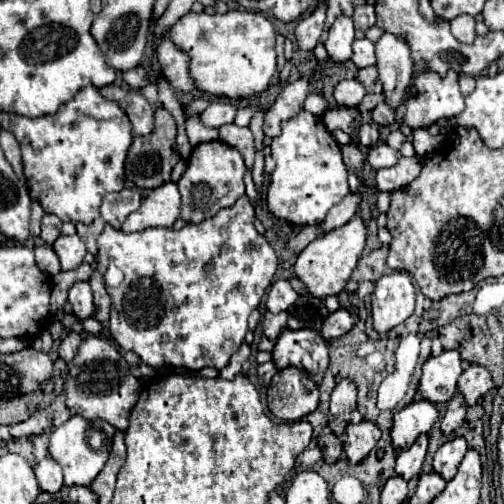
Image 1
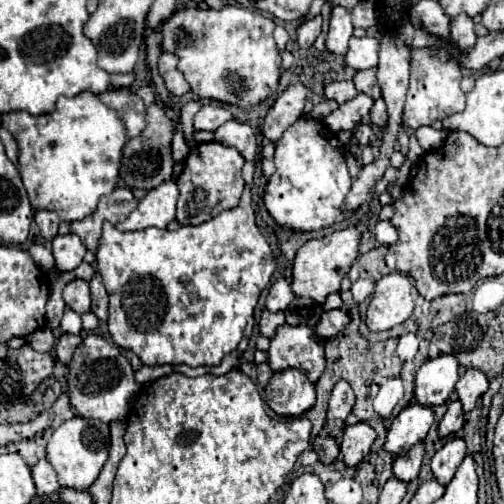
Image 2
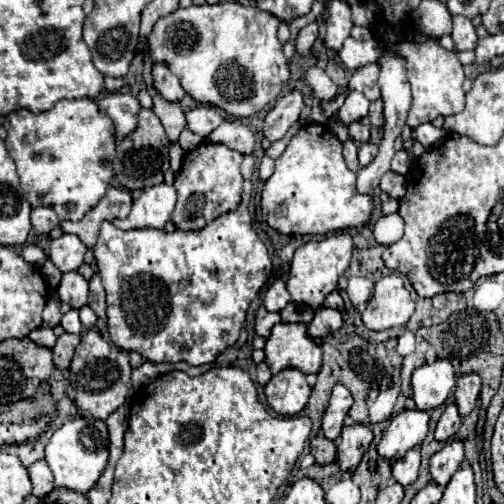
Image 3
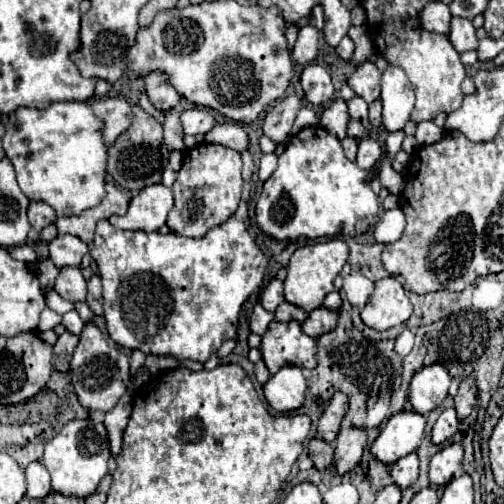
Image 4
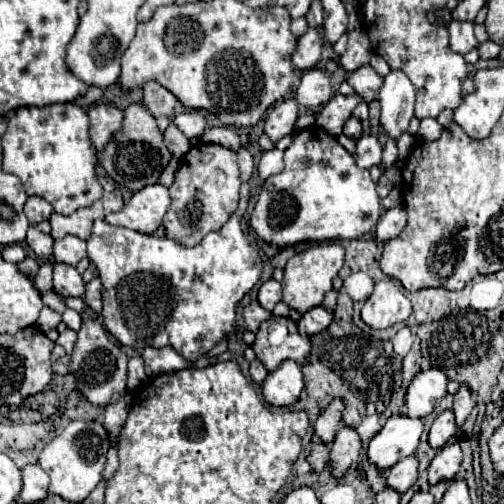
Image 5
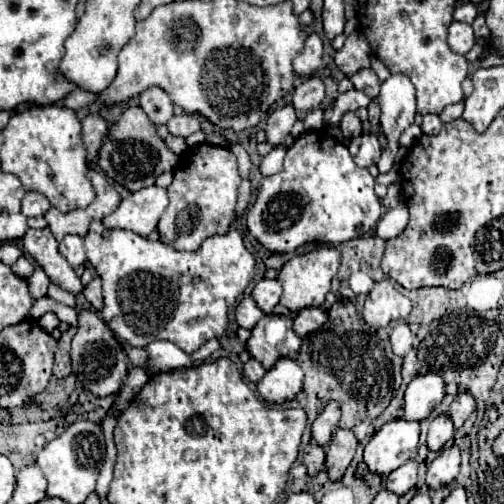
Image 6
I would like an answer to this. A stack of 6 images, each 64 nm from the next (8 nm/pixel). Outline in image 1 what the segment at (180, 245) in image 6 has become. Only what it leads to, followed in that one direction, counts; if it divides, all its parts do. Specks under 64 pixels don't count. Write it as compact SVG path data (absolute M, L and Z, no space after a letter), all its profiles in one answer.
M220 140L216 142L204 142L198 144L190 158L188 158L188 168L178 180L178 188L182 194L182 206L180 206L180 218L184 222L198 224L206 218L212 218L218 210L232 206L242 194L244 194L244 158L240 152Z

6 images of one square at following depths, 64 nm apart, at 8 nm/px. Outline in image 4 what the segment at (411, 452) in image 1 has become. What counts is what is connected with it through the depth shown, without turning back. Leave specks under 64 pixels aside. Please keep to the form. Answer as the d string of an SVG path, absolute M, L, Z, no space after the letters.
M412 452L412 454L400 458L396 464L392 464L390 476L392 476L394 484L402 490L412 486L418 480L418 456L416 456L416 452Z

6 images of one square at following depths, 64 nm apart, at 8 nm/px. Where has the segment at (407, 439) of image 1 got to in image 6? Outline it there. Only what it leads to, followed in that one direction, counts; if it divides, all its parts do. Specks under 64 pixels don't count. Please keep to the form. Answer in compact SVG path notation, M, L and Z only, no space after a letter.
M392 420L384 424L364 448L364 462L370 472L386 478L392 470L416 458L420 424Z

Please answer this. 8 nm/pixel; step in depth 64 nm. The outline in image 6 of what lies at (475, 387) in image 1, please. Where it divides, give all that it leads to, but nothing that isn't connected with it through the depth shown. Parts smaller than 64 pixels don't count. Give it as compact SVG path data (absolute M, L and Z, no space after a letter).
M464 392L464 394L456 396L456 400L452 402L450 412L448 412L452 422L454 422L454 428L460 428L466 422L466 418L472 414L474 408L476 408L476 402L474 402L474 398L470 394Z

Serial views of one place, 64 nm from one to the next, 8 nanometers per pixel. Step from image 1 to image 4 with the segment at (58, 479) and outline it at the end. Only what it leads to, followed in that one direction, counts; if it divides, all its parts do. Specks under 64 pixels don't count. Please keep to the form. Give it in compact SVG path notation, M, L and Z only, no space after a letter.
M32 462L26 466L26 486L26 496L30 498L44 498L52 492L50 474L40 462Z

